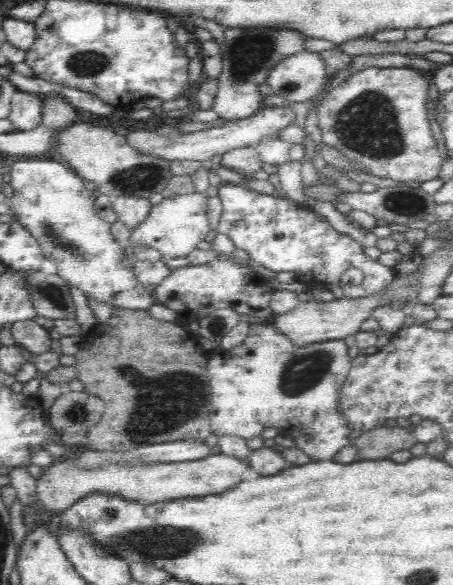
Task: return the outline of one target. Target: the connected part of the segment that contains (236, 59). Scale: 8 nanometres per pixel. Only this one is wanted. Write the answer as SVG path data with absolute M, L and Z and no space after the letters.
M243 27L242 29L229 29L225 32L224 42L220 44L220 56L222 57L223 68L219 74L217 93L211 109L226 120L239 121L254 113L265 105L265 98L258 91L258 84L265 82L272 67L283 58L292 56L297 52L306 50L305 41L310 37L304 37L296 31L274 29L266 27Z

